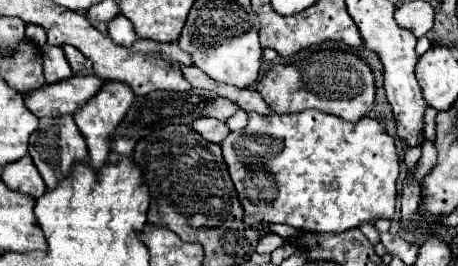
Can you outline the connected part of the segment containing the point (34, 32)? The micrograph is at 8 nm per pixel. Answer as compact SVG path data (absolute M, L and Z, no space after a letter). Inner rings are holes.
M29 25L29 27L27 27L27 39L31 39L33 43L37 43L39 47L43 47L43 45L47 43L45 31L43 31L39 25Z

